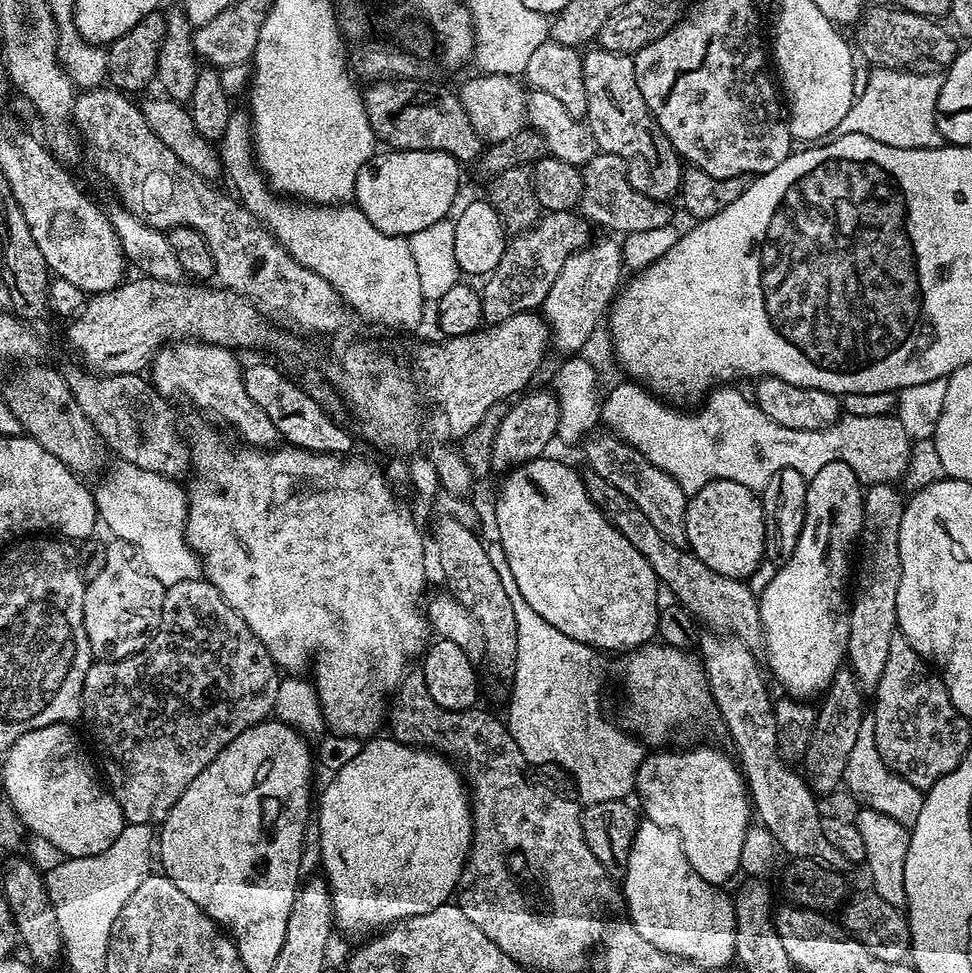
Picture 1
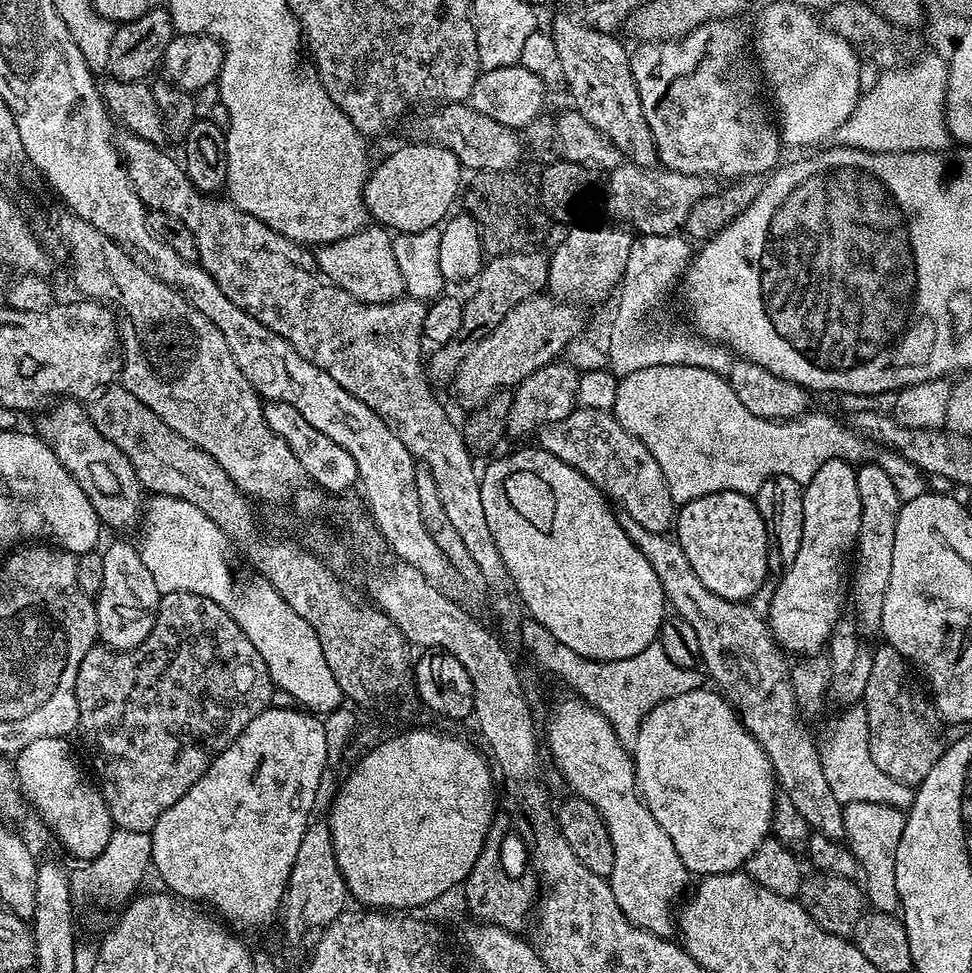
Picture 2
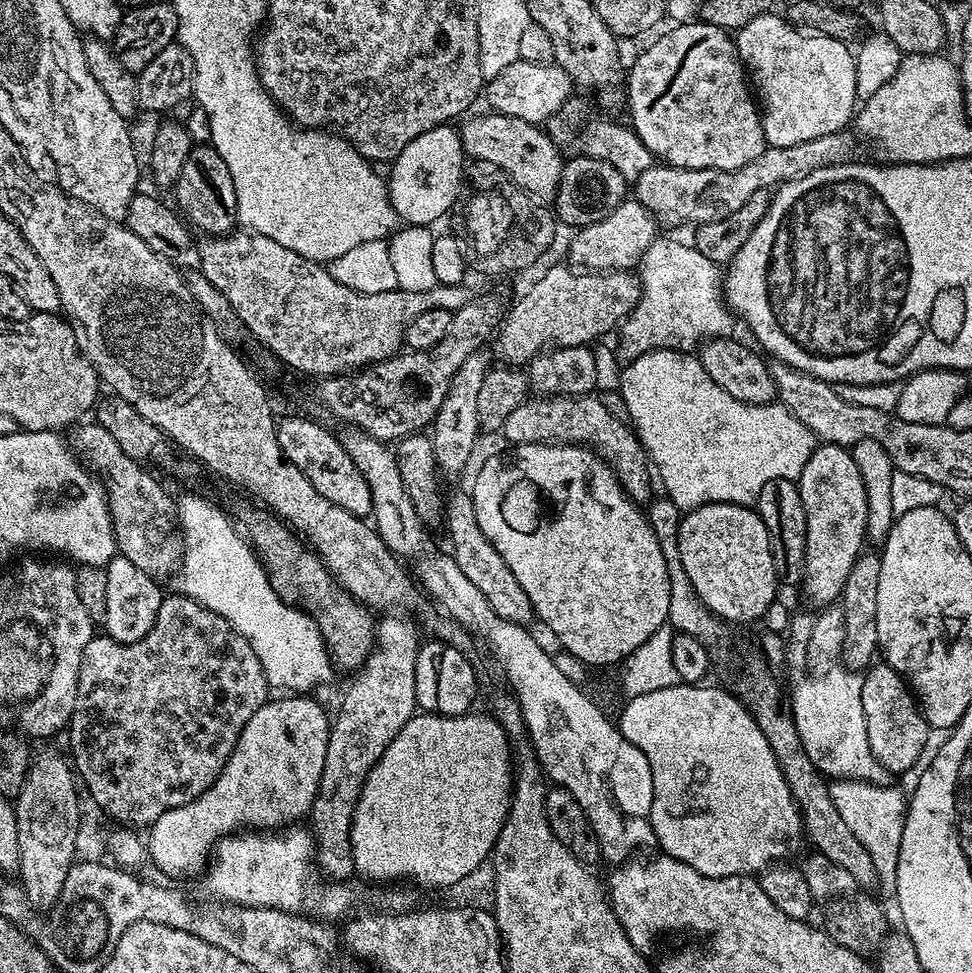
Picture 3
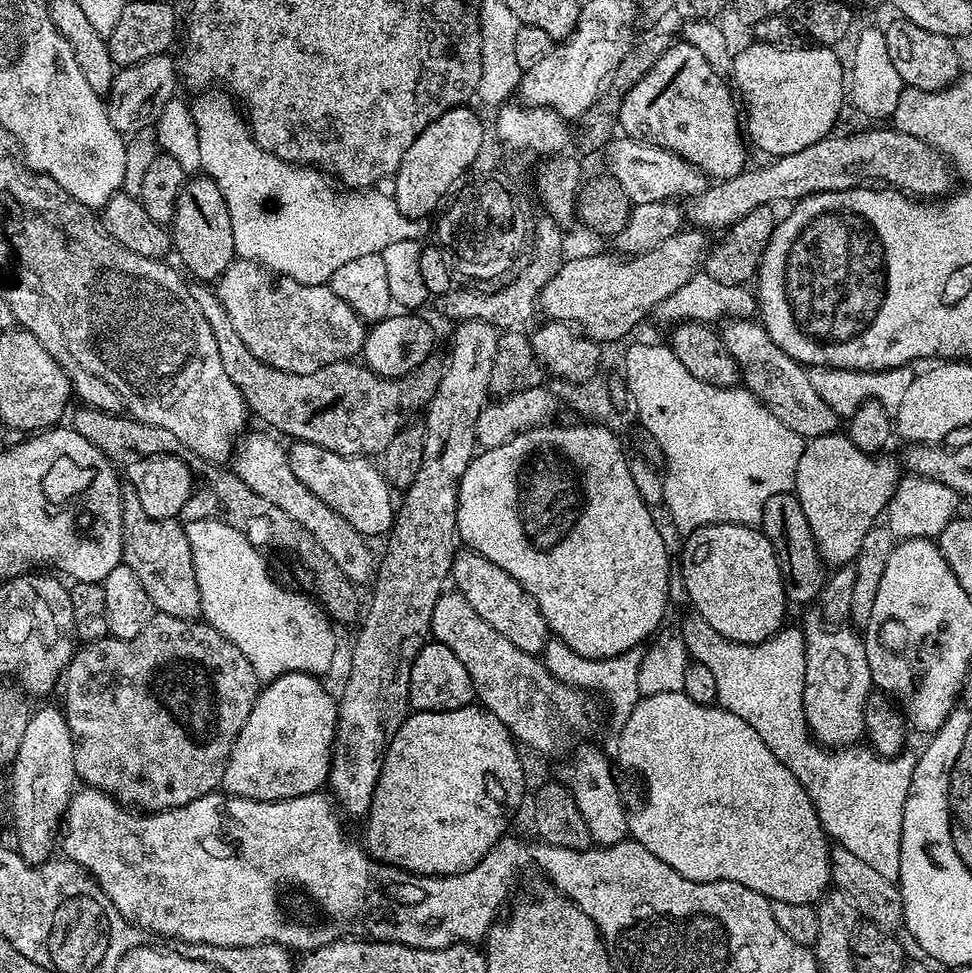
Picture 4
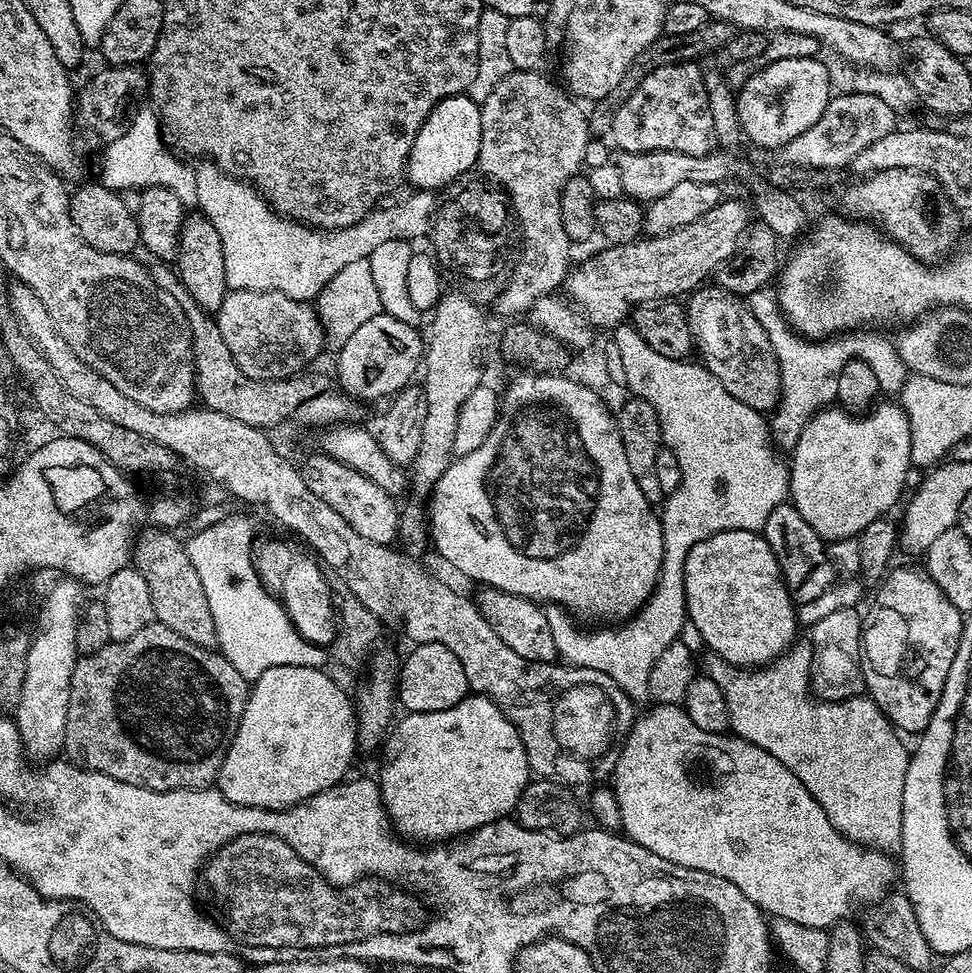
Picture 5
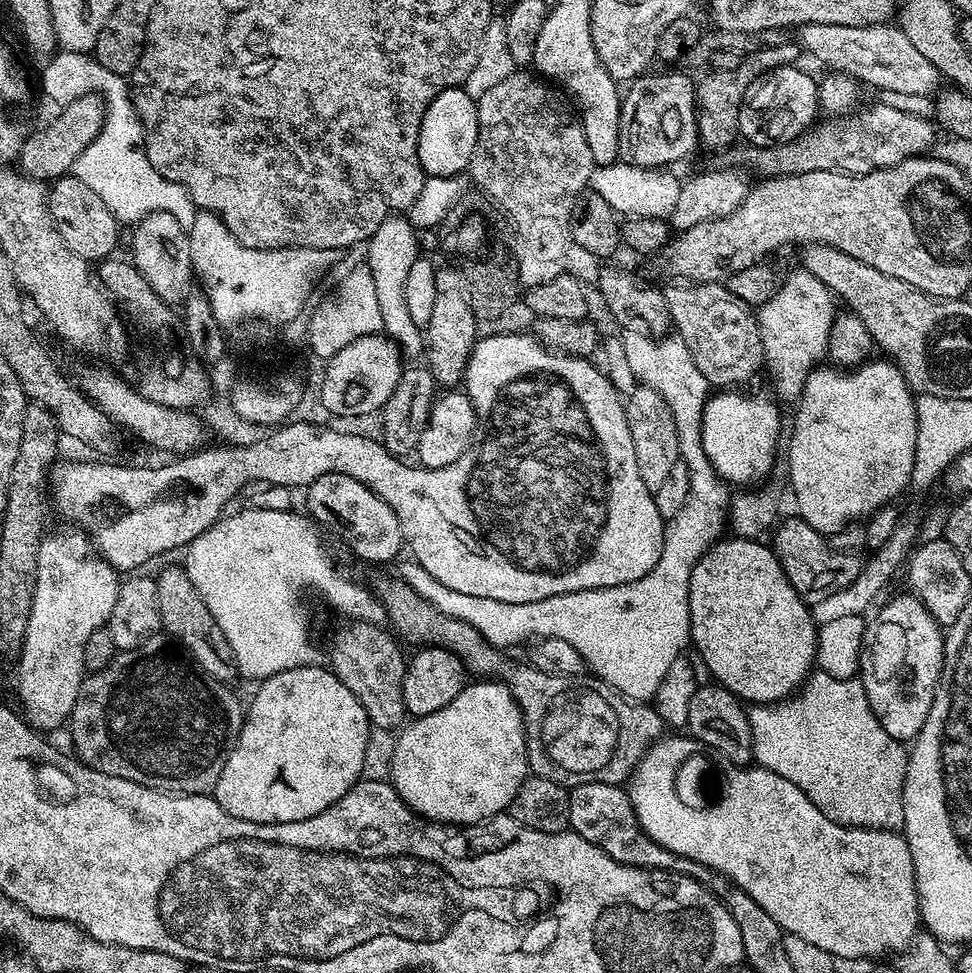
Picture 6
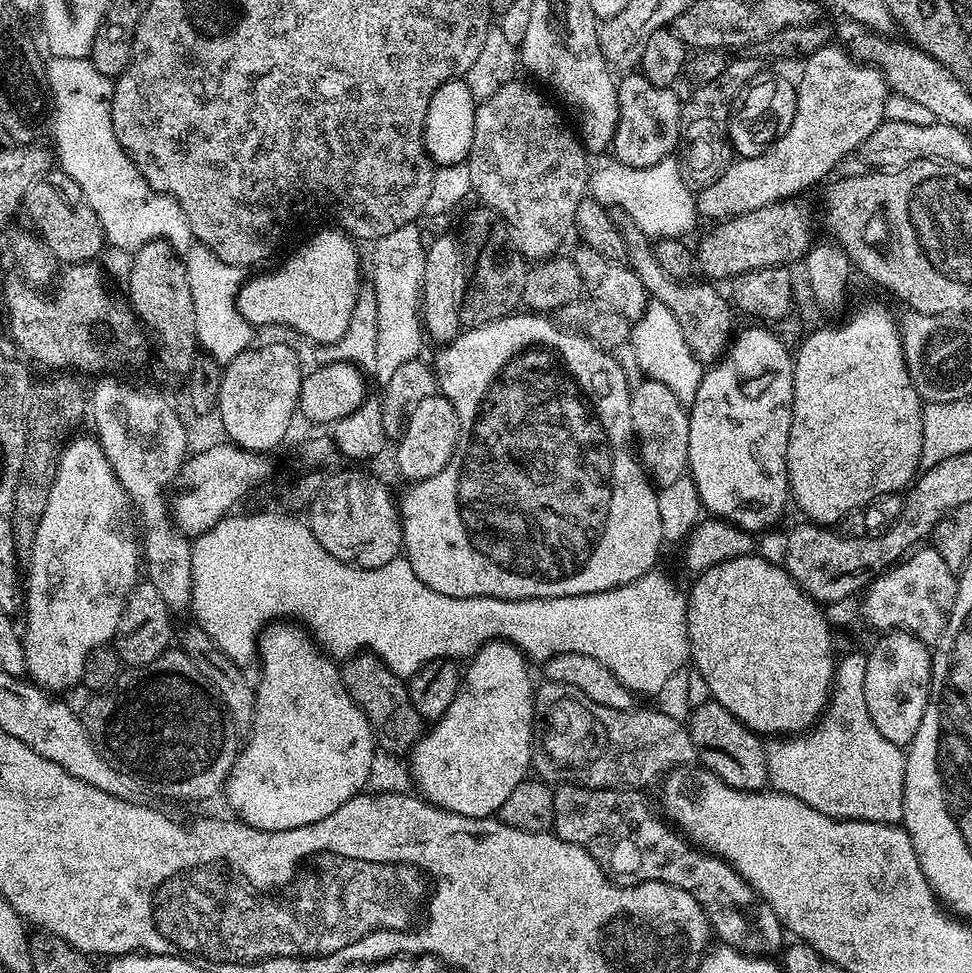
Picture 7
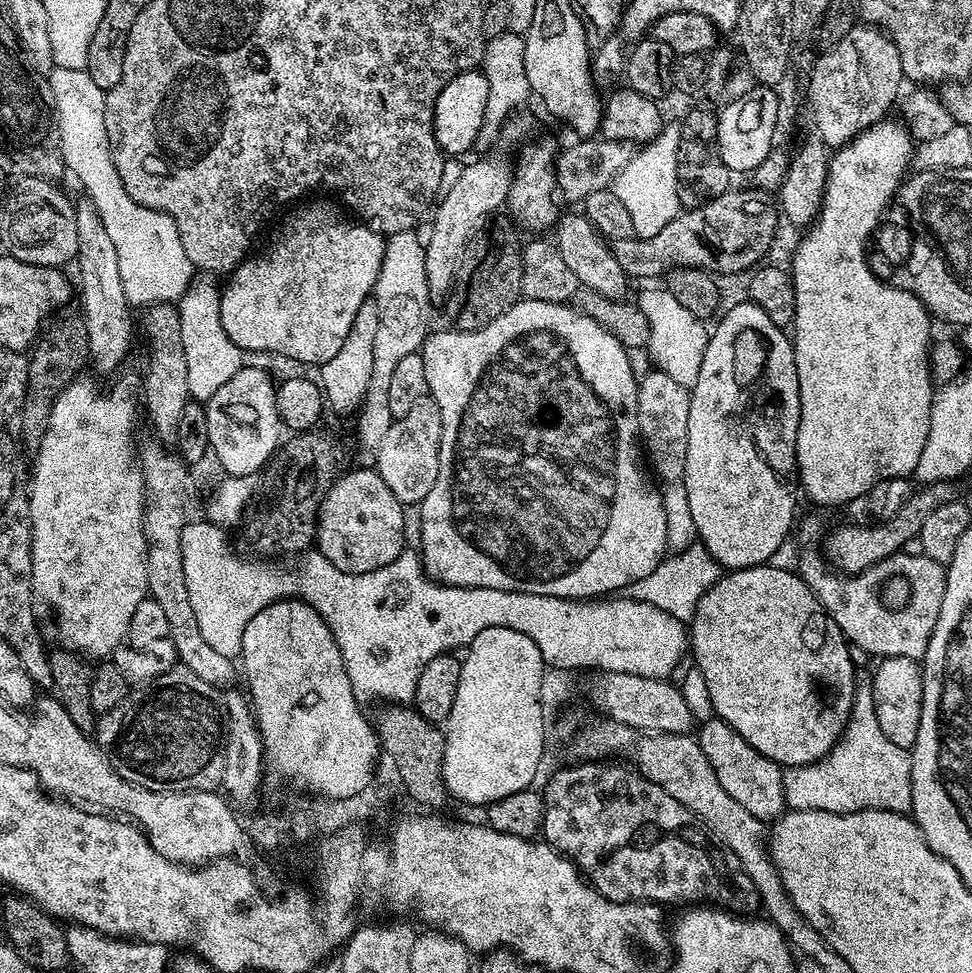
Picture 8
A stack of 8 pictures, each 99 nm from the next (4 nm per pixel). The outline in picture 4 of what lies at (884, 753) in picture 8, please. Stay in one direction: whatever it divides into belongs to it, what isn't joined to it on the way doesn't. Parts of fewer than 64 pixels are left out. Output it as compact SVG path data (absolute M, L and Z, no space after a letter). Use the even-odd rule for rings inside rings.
M689 614L678 624L682 642L686 642L689 657L695 663L706 666L714 674L714 683L718 686L716 704L730 714L738 714L746 726L751 726L758 733L758 738L770 746L770 754L802 782L802 790L810 794L810 802L820 819L820 825L829 837L840 836L839 843L850 854L862 858L882 878L899 881L900 851L902 850L902 814L914 778L916 756L911 751L899 752L896 756L881 756L871 747L845 746L829 750L819 741L813 739L808 728L806 714L803 712L803 679L806 675L806 644L803 627L785 626L757 644L739 644L726 639L706 618Z

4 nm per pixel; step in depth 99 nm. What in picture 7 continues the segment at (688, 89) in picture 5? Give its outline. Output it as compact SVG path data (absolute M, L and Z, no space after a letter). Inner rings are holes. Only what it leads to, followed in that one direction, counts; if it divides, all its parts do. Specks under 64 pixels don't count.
M636 70L619 77L616 93L618 94L618 126L612 139L611 155L616 155L613 157L619 163L635 168L654 166L658 162L669 159L681 143L681 97L676 97L672 88L654 86Z

